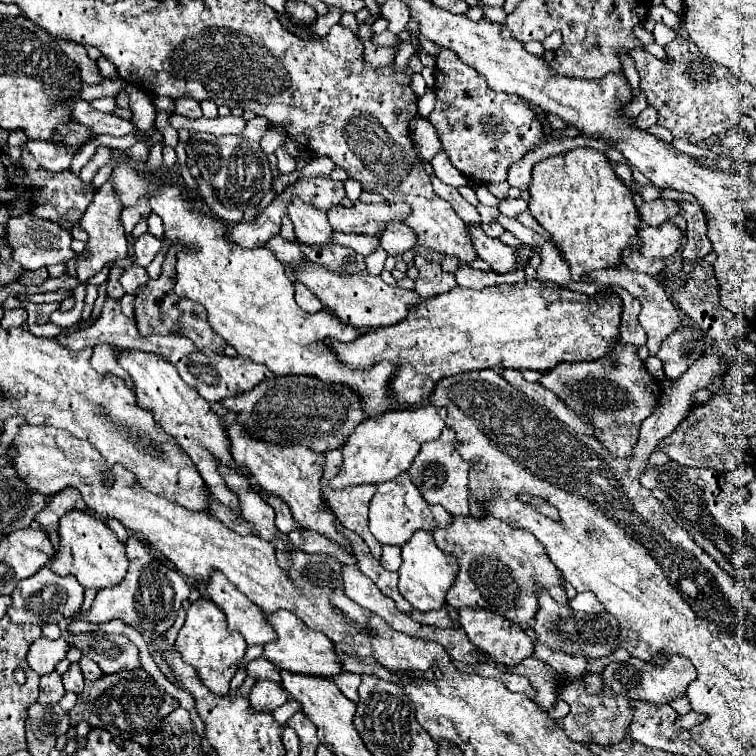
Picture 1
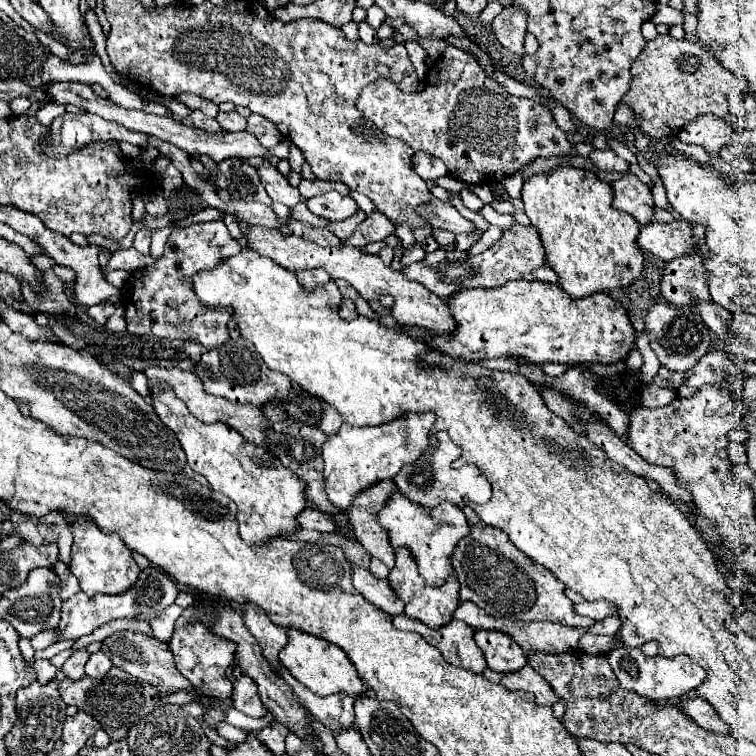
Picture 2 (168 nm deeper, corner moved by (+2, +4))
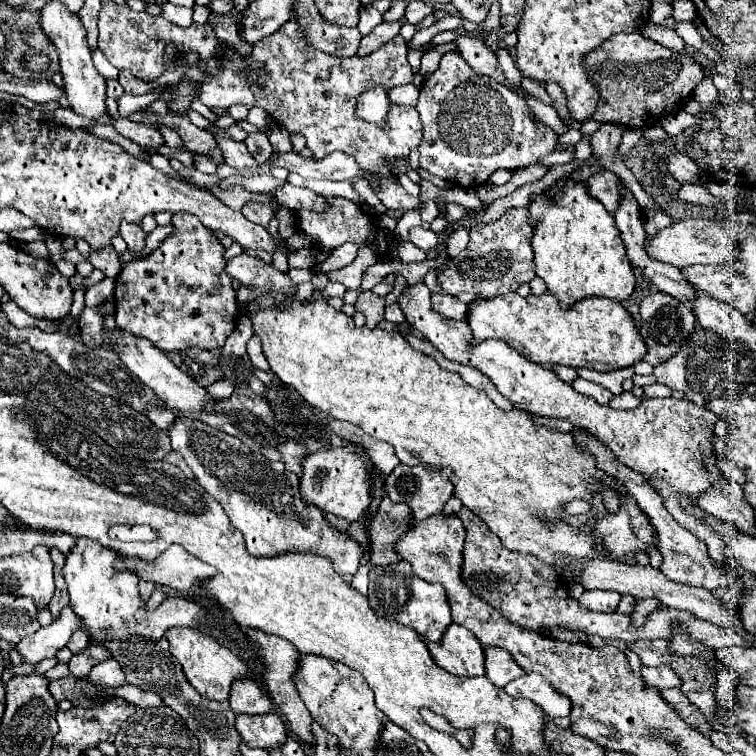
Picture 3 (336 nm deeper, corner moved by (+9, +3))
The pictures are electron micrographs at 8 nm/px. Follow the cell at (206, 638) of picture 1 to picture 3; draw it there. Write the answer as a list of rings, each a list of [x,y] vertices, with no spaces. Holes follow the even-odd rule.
[[[171,627],[165,633],[169,645],[171,645],[171,653],[175,655],[175,659],[181,663],[185,677],[189,679],[189,683],[203,695],[209,697],[211,701],[225,701],[229,699],[229,691],[231,691],[231,683],[235,679],[245,677],[247,667],[245,663],[231,653],[227,647],[221,647],[215,639],[211,639],[207,633],[197,631],[197,629],[183,629],[183,627]]]

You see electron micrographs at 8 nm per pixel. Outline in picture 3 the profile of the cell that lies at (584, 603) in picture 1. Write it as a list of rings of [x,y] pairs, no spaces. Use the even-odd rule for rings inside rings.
[[[585,591],[577,601],[583,609],[613,613],[613,611],[617,611],[621,595],[615,591]]]

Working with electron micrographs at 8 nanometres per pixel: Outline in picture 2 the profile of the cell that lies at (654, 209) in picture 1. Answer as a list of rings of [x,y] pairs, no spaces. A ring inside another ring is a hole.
[[[634,174],[620,178],[612,184],[614,188],[614,208],[632,214],[642,226],[650,224],[654,218],[654,198],[644,182]]]

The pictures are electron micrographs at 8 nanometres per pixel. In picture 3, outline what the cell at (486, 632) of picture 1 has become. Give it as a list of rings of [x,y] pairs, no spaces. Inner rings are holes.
[[[485,647],[485,669],[489,681],[497,687],[505,687],[509,681],[525,675],[525,671],[515,665],[511,655],[505,649],[497,647]]]

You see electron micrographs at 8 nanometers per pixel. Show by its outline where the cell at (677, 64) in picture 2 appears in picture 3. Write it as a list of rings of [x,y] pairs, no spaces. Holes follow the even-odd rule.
[[[617,33],[615,37],[609,37],[599,49],[593,49],[583,59],[583,67],[599,89],[599,103],[591,119],[619,123],[627,129],[651,127],[677,113],[703,79],[703,69],[691,53],[675,53],[645,39],[641,33]]]

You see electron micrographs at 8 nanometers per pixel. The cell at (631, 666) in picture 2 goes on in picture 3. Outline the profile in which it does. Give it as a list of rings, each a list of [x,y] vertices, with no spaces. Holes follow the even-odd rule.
[[[669,665],[663,667],[643,667],[641,669],[641,677],[645,679],[647,687],[655,687],[655,689],[667,689],[667,687],[679,687],[681,681],[675,675],[675,671]]]

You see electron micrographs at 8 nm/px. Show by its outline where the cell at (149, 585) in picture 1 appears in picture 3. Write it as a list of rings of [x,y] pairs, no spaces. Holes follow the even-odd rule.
[[[71,605],[63,609],[61,617],[53,621],[49,627],[41,627],[37,633],[25,637],[17,643],[17,651],[23,659],[23,663],[39,663],[43,659],[55,657],[59,649],[63,649],[73,635],[73,631],[79,629],[79,619],[73,613]]]

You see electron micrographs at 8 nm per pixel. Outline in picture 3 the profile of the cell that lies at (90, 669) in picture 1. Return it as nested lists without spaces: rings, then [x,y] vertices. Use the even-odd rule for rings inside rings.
[[[107,659],[99,665],[95,665],[87,677],[89,681],[97,685],[107,685],[107,687],[121,687],[125,685],[125,673],[121,665],[115,659]]]

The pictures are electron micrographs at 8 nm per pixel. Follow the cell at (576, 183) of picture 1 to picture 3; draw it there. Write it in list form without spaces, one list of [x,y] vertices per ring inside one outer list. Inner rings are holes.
[[[571,179],[559,181],[555,189],[537,195],[529,203],[529,211],[535,221],[535,273],[545,281],[547,291],[559,299],[563,309],[591,295],[623,301],[633,293],[635,275],[615,219],[587,193],[583,183],[571,183]]]

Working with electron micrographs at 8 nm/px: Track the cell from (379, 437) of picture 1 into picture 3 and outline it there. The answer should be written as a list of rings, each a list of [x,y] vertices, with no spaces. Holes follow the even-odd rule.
[[[335,447],[327,451],[317,451],[305,457],[303,475],[299,483],[299,491],[305,503],[313,503],[323,513],[333,513],[347,521],[359,521],[371,503],[371,487],[369,487],[369,471],[365,469],[365,451],[355,447]]]

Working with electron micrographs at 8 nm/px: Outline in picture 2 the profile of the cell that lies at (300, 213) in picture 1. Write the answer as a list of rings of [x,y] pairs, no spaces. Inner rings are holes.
[[[262,166],[258,168],[260,180],[268,192],[268,196],[272,198],[272,202],[282,202],[288,208],[294,208],[298,204],[306,204],[308,198],[304,198],[298,188],[290,186],[288,180],[274,168],[274,166]]]

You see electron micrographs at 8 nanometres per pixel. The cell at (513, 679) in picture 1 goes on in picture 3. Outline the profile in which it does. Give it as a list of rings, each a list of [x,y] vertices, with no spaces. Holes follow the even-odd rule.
[[[527,673],[525,677],[519,677],[511,683],[507,683],[505,691],[511,697],[531,699],[551,719],[569,717],[569,713],[571,713],[571,701],[567,697],[563,697],[561,693],[557,693],[543,677],[539,677],[535,673]]]

